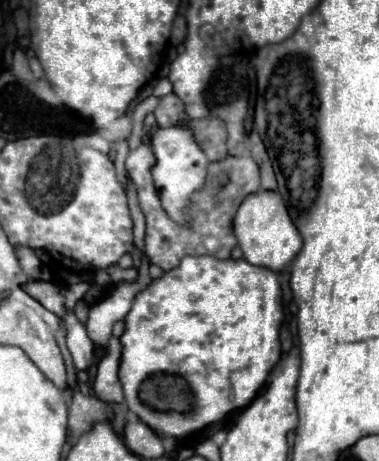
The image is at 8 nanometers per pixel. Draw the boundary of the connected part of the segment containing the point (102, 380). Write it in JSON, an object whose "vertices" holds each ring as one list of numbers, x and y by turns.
{"vertices":[[110,338,108,344,108,354,100,360,98,364,98,376,94,382,96,396,106,400,106,402,122,402,122,384,118,378,118,368,120,368,120,354,122,354,122,344,118,338]]}

